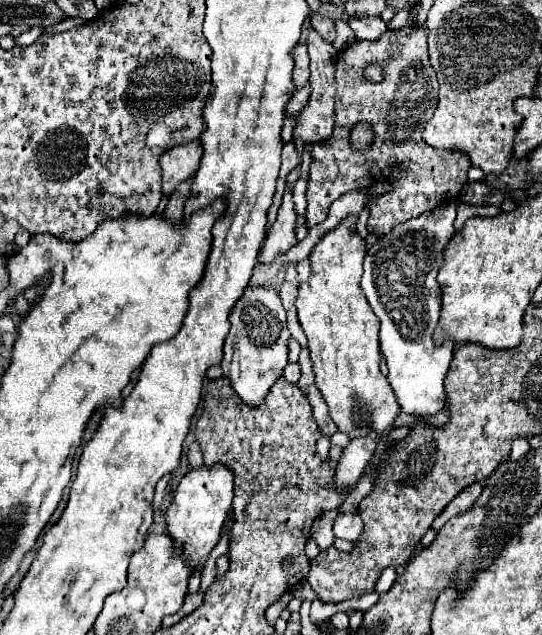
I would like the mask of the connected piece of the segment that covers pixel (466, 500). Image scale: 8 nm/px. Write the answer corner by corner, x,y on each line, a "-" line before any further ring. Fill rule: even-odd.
472,483
472,485
468,485
458,497
454,497
454,499
446,505
446,509
442,511
442,515
436,517
436,521
432,523
432,527
434,527
434,529
442,529
444,523
450,521
452,517
462,515
464,511
470,511
472,505
476,503
476,499
478,499
480,495
482,495
482,485
480,485
480,483

